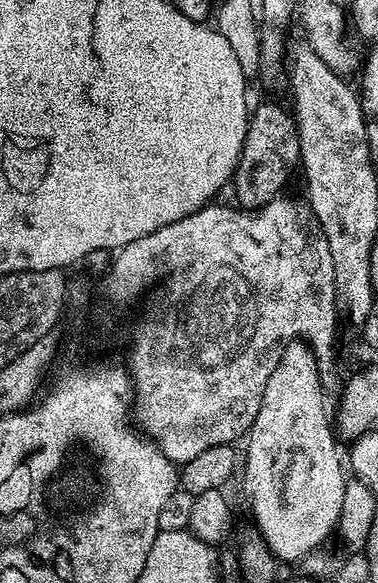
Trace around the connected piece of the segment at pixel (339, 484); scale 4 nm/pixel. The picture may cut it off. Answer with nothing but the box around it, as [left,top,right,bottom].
[241,344,348,562]

